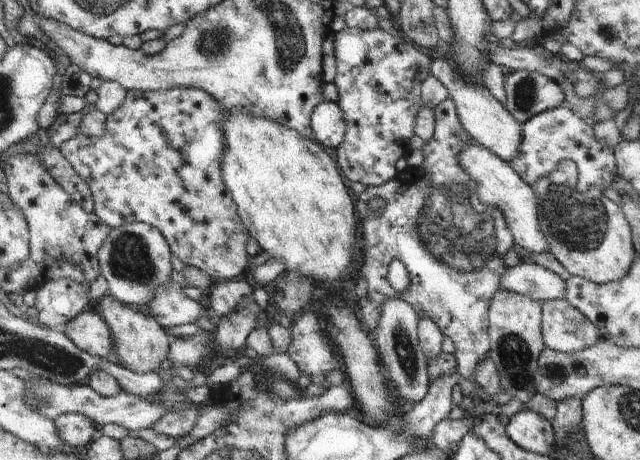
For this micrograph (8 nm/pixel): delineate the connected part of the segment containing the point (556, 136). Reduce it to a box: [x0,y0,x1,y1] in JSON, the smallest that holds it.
[511,105,616,192]

